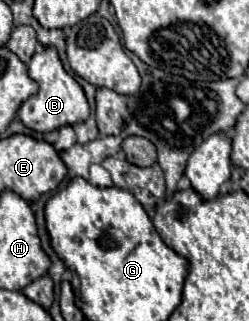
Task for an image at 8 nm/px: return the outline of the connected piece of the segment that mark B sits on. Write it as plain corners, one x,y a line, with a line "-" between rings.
46,46
46,48
40,48
30,64
28,64
28,74
30,78
34,78
38,82
38,92
32,94
22,106
20,106
20,112
18,112
18,118
30,128
30,130
36,130
36,132
52,132
60,126
66,126
66,124
78,124
78,122
84,122
88,116
90,116
90,106
88,106
88,100
86,100
86,94
82,90
82,86
64,70
62,62
60,62
60,56
58,56
58,50
54,50
54,46

